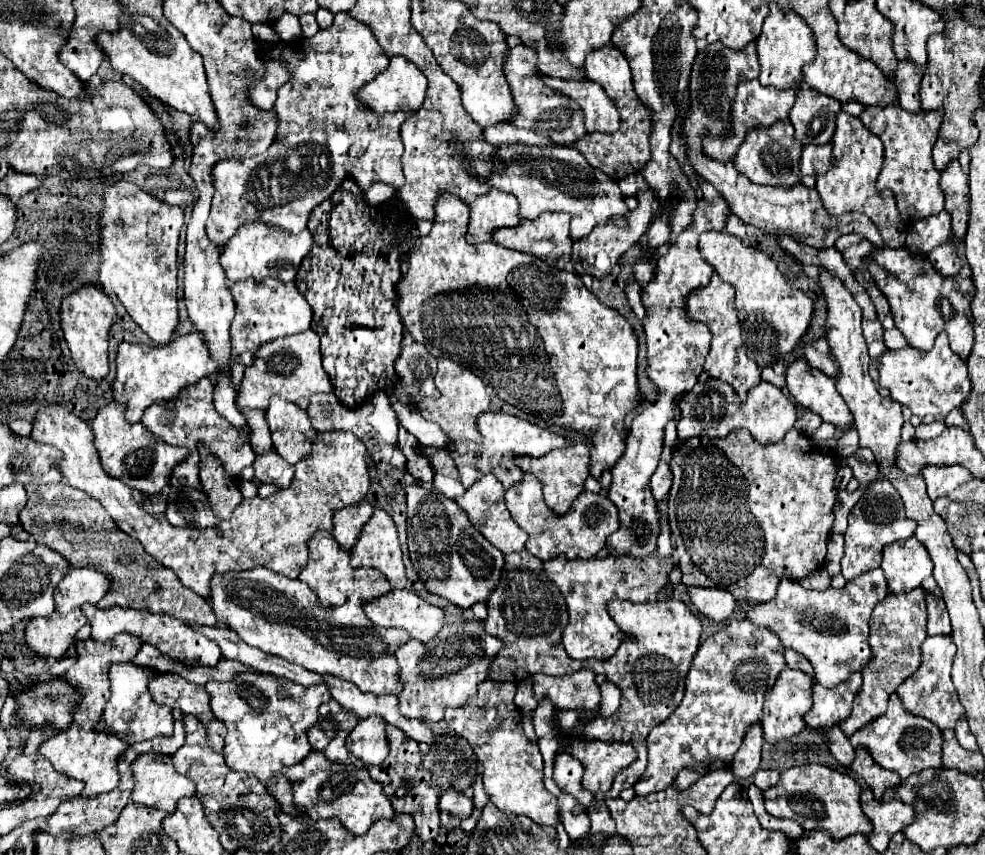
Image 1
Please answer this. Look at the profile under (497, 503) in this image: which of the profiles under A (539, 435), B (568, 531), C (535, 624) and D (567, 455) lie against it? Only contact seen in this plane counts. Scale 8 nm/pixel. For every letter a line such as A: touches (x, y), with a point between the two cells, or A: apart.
A: touches (493, 476)
B: touches (514, 519)
C: touches (515, 552)
D: apart

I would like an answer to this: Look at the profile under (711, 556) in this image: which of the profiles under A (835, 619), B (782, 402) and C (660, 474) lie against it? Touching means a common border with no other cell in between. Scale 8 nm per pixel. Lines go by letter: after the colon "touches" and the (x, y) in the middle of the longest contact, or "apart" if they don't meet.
A: touches (775, 590)
B: touches (736, 430)
C: touches (671, 477)

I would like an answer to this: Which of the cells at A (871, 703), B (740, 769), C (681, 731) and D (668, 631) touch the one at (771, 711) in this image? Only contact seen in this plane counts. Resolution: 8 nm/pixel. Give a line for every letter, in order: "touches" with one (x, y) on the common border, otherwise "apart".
A: apart
B: touches (761, 732)
C: touches (767, 691)
D: apart

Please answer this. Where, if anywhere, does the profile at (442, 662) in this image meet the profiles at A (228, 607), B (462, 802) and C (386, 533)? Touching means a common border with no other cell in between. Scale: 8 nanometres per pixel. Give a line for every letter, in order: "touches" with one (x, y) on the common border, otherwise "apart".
A: touches (399, 667)
B: apart
C: apart

